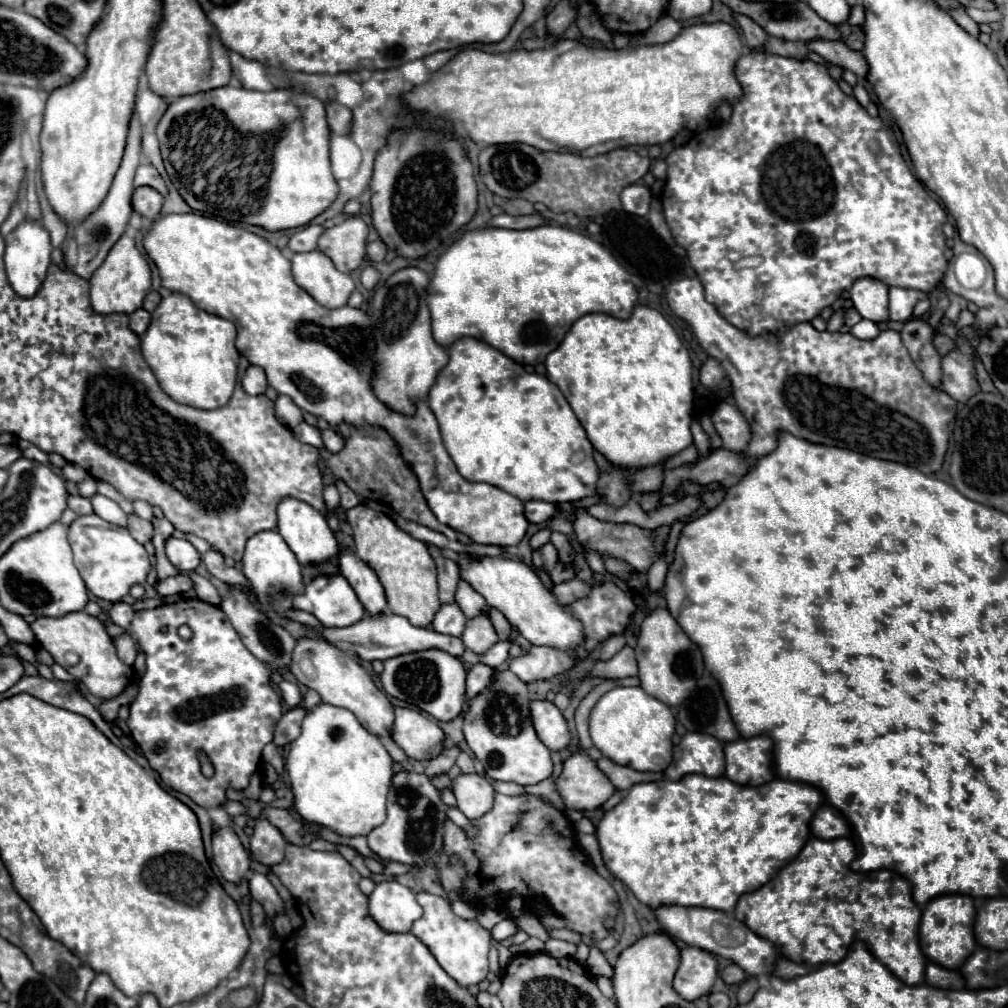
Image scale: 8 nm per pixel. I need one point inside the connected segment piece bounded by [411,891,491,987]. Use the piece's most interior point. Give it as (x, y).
(460, 947)

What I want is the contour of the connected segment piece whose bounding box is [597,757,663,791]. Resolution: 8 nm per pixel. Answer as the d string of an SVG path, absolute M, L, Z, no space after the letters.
M601 757L597 761L597 767L607 775L607 779L621 791L627 791L631 789L633 785L637 783L643 783L643 781L661 781L663 779L663 773L639 773L635 769L627 769L623 765L615 765L615 761L607 759L607 757Z

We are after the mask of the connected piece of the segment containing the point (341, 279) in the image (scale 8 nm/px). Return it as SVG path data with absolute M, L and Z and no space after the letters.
M319 251L295 253L293 259L293 279L303 287L319 305L325 309L339 309L347 305L355 283L351 275L339 273L331 265L329 257L323 257Z

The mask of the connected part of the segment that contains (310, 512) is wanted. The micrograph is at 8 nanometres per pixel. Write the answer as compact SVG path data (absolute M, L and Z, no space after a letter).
M283 499L277 507L279 513L279 523L277 523L277 533L285 539L285 543L289 545L289 549L295 553L297 561L301 565L315 565L315 563L323 563L329 557L335 557L339 553L339 545L337 539L333 535L333 531L327 525L327 519L315 511L311 505L299 501L299 499Z

